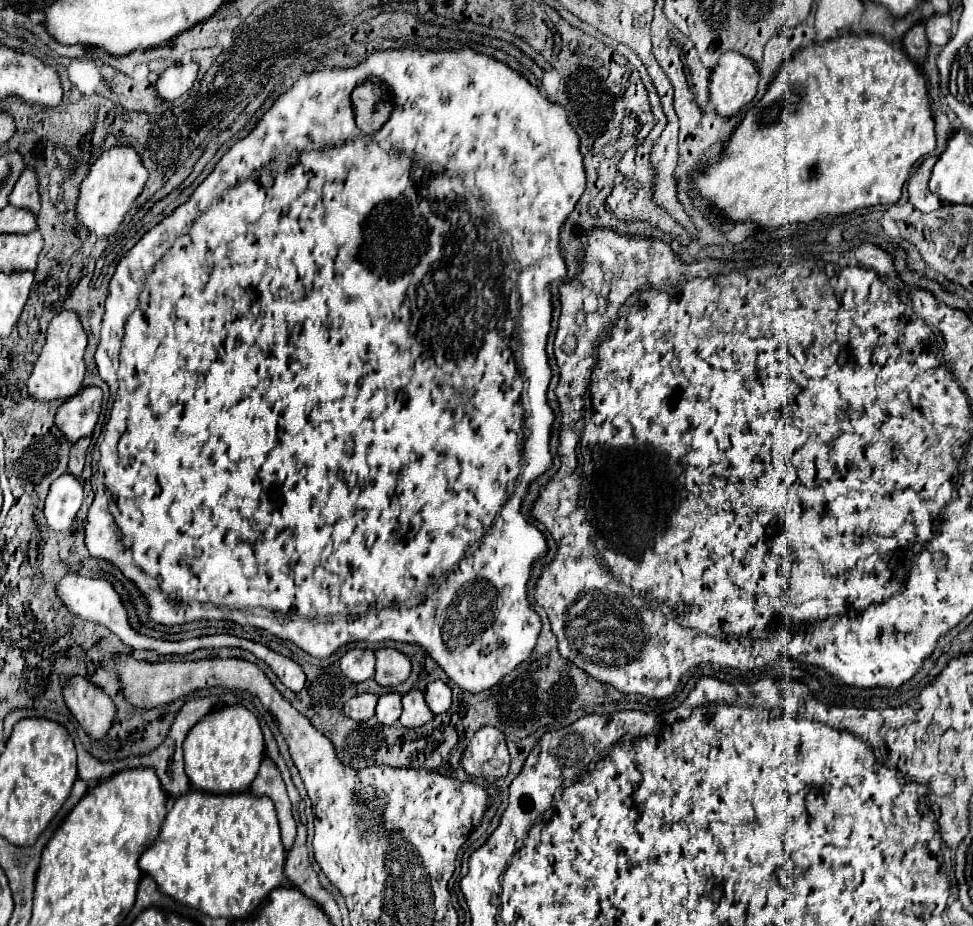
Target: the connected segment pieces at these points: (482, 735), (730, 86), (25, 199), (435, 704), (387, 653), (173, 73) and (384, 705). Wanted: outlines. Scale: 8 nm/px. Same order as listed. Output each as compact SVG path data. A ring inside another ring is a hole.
M483 726L469 740L465 754L461 758L461 766L471 776L481 778L501 778L509 770L509 752L505 744L503 732L495 726Z
M725 52L709 80L711 102L715 110L729 118L743 110L757 94L759 72L751 58L739 52Z
M23 170L19 180L15 182L15 190L9 196L9 204L17 208L27 208L33 214L39 214L39 192L37 192L37 176L33 170Z
M435 680L427 686L425 700L427 700L427 706L431 708L433 714L447 712L451 706L451 688L443 680Z
M381 648L377 654L375 680L381 686L397 686L411 674L411 660L393 648Z
M195 62L173 64L159 74L155 90L163 100L177 100L181 94L191 90L195 78L197 78L197 64Z
M387 692L383 696L379 696L377 702L377 720L385 726L391 726L399 720L401 716L401 694L399 692Z

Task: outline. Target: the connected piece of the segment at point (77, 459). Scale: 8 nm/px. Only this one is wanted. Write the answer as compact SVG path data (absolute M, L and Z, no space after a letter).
M83 438L83 440L77 440L71 446L71 452L69 452L69 472L73 476L81 474L83 464L85 464L85 454L89 450L89 444L91 444L91 438Z

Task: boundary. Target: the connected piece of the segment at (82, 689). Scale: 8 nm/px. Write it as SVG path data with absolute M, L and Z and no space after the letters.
M75 676L65 686L65 702L81 728L93 738L103 740L113 726L117 708L113 700L91 680Z

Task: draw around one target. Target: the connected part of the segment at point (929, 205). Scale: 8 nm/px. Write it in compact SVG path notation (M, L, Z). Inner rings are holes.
M929 154L925 160L921 160L921 164L917 166L915 174L909 180L909 202L915 206L915 210L919 212L933 212L941 206L941 200L927 188L929 176L931 176L931 168L935 164L937 156Z

